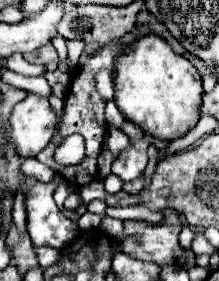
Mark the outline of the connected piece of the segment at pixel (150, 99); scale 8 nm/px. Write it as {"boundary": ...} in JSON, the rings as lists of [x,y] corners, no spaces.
{"boundary":[[[148,33],[132,45],[128,45],[128,53],[124,57],[116,57],[116,69],[114,69],[114,103],[122,111],[122,115],[138,125],[146,135],[158,137],[158,139],[178,139],[186,135],[192,127],[196,127],[200,115],[198,105],[202,101],[202,79],[196,67],[182,55],[174,53],[172,47],[166,43],[164,37]]]}

